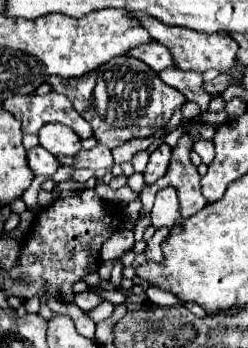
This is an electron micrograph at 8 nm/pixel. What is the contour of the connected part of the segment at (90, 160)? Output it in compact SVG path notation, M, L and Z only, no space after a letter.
M97 144L90 150L81 149L78 157L60 157L62 165L72 165L72 167L86 167L86 169L94 169L94 171L102 171L106 167L114 165L112 159L112 151L106 149L105 145Z

